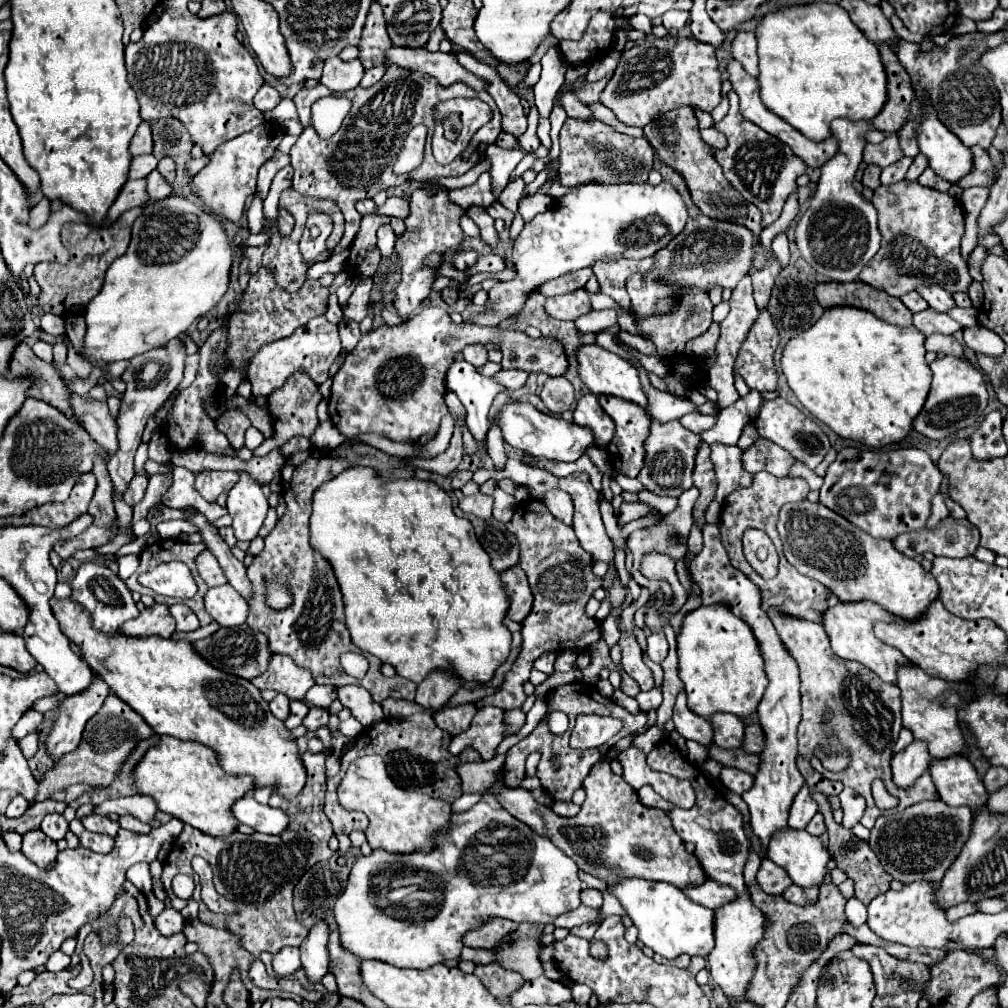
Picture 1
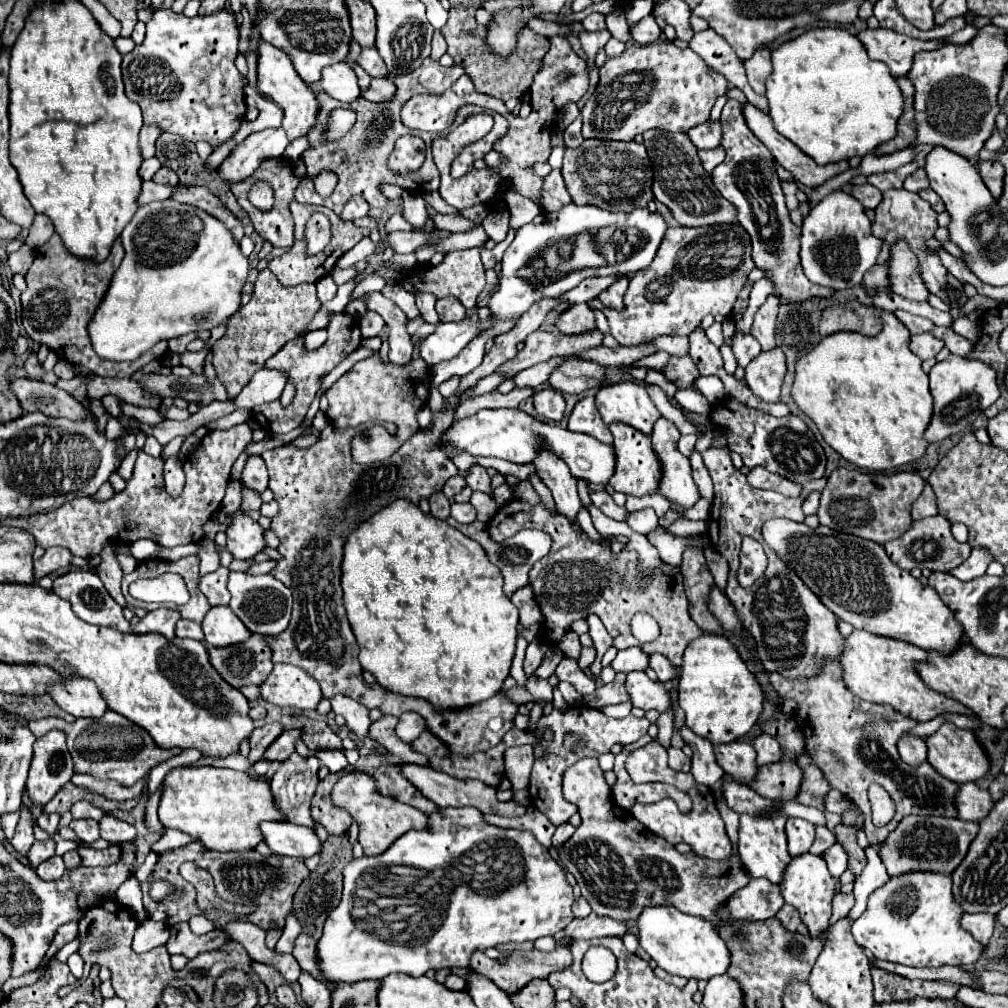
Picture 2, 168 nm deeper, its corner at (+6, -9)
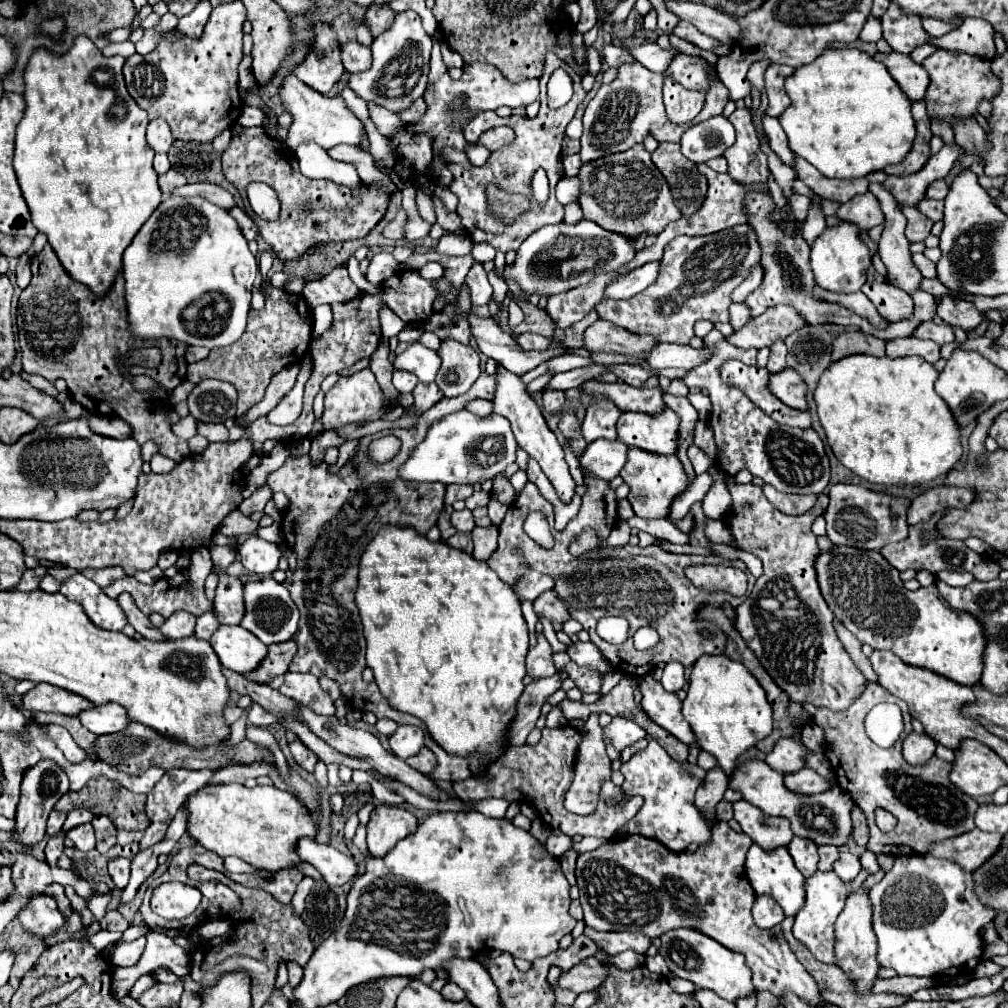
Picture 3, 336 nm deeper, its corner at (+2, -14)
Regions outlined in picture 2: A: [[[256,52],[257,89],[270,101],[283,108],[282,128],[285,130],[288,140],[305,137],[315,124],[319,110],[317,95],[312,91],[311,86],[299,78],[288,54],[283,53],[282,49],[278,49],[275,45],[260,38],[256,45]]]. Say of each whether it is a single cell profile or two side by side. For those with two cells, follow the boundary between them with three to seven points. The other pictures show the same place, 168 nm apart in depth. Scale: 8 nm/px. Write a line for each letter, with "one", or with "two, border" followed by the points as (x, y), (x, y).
A: one

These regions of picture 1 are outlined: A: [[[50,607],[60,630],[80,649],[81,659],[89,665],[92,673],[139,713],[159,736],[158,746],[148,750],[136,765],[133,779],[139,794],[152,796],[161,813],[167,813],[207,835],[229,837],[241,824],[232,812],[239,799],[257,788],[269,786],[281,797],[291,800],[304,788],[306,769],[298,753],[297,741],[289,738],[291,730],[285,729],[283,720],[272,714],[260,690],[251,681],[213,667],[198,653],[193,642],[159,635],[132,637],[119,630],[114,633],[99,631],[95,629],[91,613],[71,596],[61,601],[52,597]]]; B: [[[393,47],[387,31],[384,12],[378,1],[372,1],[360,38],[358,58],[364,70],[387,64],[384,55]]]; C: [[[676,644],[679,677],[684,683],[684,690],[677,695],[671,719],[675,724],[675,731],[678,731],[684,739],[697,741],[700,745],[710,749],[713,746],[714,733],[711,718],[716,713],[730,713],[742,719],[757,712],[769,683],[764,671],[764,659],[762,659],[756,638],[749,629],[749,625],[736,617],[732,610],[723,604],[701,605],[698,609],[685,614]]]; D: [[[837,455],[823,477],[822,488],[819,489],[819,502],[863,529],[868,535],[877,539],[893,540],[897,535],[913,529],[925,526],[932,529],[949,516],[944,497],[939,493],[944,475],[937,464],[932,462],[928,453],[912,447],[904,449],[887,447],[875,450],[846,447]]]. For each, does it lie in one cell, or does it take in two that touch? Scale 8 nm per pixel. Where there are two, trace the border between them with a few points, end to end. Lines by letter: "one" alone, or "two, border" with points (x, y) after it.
A: two, border (159, 736), (202, 742), (218, 754), (219, 764), (225, 771), (248, 774), (257, 787)
B: one
C: two, border (684, 690), (687, 706), (697, 715), (710, 720)
D: two, border (938, 492), (930, 498), (930, 512), (926, 519), (927, 525)

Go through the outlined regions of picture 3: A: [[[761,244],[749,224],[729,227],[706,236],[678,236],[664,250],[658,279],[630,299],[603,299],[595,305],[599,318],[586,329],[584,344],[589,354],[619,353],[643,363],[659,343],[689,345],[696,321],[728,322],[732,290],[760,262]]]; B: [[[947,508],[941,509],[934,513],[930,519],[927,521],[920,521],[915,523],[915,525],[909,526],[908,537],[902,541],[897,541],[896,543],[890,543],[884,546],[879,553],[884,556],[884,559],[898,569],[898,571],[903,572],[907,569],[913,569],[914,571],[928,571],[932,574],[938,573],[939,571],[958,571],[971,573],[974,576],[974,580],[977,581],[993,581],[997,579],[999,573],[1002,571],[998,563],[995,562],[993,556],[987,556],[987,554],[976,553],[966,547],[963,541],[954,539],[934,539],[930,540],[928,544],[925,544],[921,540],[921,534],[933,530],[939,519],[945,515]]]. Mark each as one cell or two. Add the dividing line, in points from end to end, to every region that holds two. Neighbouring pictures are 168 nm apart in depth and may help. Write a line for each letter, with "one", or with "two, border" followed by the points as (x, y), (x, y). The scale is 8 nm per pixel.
A: two, border (599, 318), (601, 317), (614, 324), (621, 325), (632, 333), (649, 334), (659, 342)
B: one

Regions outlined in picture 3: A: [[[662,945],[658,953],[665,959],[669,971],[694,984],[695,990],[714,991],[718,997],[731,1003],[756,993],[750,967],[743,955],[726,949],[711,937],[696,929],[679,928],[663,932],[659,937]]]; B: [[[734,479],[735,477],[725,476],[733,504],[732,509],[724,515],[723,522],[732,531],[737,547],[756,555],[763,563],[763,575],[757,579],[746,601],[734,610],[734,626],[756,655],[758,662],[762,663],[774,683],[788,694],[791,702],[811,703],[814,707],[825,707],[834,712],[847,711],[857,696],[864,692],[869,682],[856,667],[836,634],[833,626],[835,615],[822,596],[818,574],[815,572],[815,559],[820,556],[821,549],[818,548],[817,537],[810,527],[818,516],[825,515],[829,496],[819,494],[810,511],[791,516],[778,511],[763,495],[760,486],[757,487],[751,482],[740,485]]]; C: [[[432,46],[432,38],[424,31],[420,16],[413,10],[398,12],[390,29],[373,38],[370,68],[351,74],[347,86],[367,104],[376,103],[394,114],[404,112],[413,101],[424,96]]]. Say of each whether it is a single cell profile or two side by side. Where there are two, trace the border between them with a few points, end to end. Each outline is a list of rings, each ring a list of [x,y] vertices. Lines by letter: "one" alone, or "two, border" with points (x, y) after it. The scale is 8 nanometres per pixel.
A: one
B: one
C: one

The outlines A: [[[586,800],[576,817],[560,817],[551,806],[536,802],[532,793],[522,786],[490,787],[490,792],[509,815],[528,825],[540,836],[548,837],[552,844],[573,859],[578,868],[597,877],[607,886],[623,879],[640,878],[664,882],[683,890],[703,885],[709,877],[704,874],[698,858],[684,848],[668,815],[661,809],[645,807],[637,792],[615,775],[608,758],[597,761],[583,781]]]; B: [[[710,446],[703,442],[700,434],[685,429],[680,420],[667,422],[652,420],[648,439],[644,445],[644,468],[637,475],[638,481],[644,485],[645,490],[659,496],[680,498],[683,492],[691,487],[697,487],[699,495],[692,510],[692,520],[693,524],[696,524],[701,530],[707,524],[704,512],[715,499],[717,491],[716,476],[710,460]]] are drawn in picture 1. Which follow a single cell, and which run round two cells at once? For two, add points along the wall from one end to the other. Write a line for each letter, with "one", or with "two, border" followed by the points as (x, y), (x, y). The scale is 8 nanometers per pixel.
A: one
B: two, border (702, 441), (697, 448), (694, 458), (694, 468), (692, 471), (693, 486)

